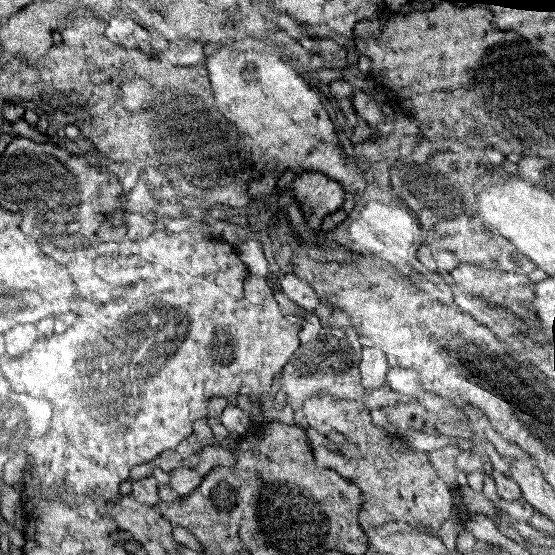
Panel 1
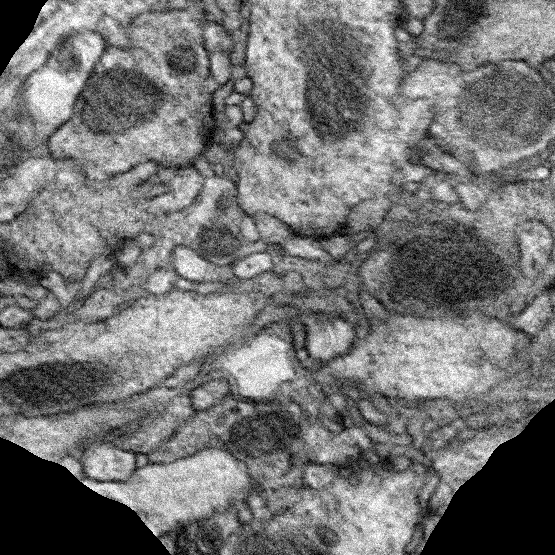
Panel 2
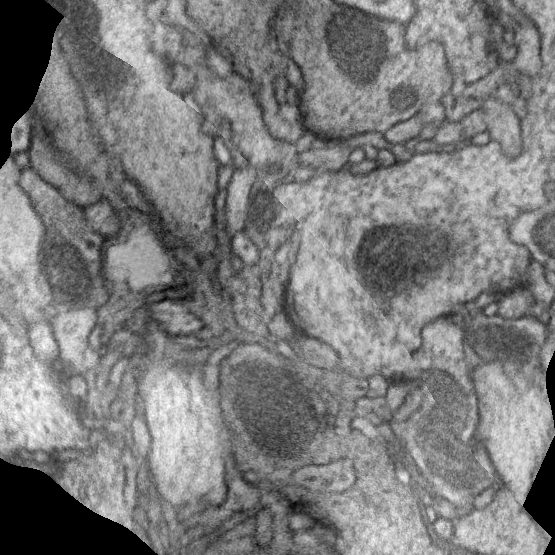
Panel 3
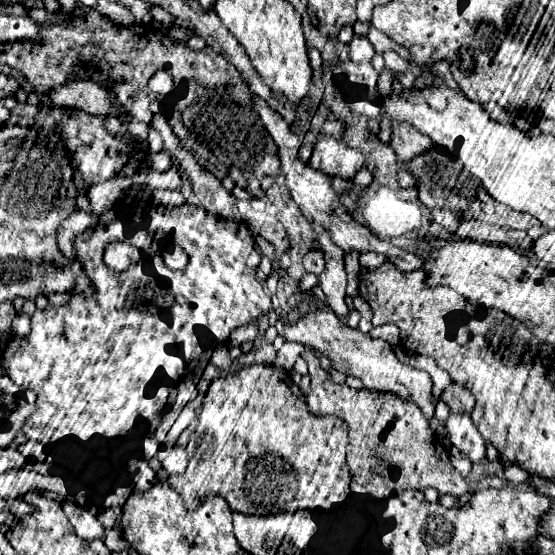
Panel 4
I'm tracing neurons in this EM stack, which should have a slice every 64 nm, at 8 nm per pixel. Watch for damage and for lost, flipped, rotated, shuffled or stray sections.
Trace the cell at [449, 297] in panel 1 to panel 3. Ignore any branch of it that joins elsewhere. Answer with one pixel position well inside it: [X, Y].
[134, 196]

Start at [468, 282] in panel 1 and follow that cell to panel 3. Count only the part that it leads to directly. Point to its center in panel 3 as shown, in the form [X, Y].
[82, 194]

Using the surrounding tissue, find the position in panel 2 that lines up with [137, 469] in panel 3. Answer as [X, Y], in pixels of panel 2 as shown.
[463, 423]

